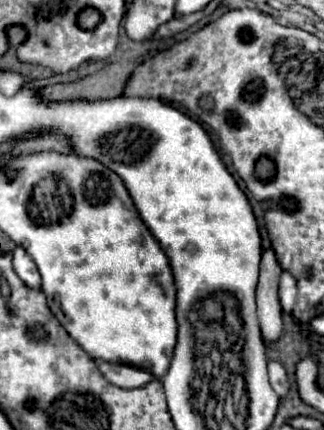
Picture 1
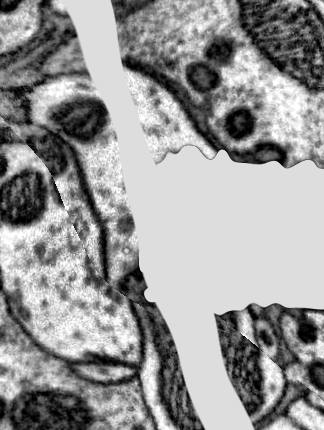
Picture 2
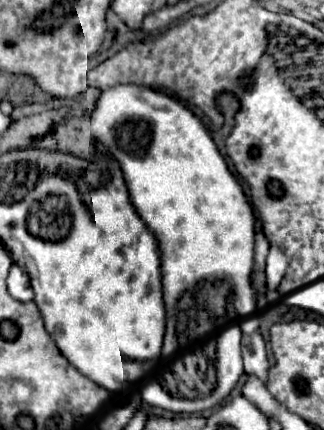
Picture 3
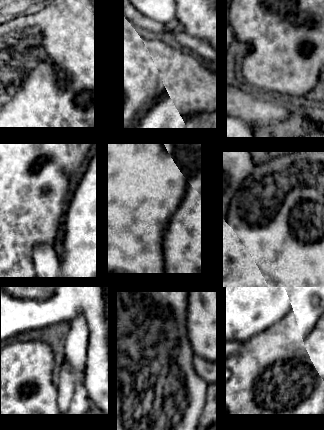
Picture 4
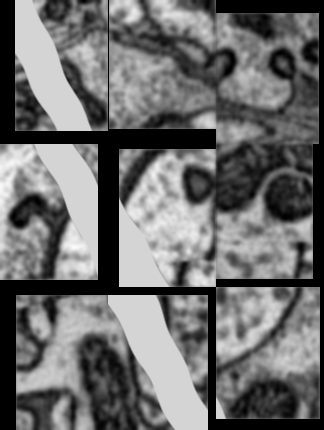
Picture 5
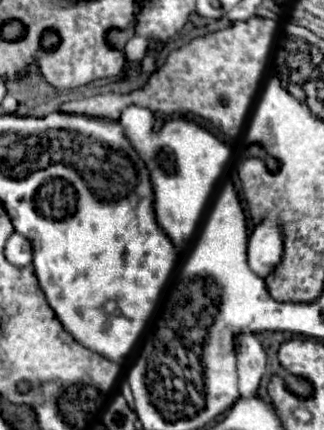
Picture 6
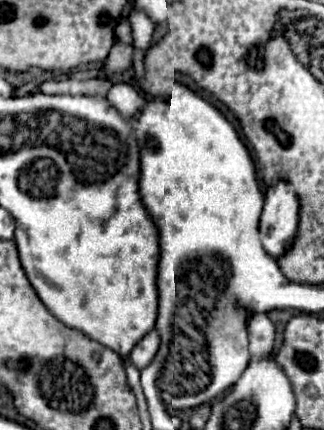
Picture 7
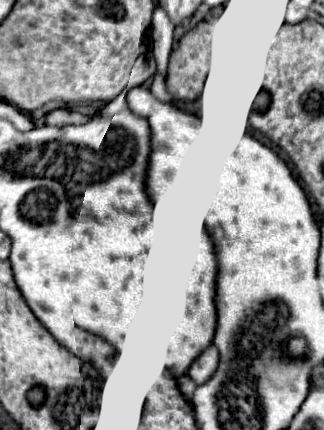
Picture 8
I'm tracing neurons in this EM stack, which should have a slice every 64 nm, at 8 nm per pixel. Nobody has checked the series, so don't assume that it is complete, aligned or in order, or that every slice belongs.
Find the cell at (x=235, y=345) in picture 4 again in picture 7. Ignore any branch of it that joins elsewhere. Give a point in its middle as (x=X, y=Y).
(x=141, y=355)

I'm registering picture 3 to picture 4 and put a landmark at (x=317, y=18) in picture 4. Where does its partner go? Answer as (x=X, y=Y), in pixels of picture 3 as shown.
(x=36, y=23)

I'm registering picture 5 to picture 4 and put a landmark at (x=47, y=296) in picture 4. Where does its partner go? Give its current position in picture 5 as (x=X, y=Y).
(x=34, y=362)

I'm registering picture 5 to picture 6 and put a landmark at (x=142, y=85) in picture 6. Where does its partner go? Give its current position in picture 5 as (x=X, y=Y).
(x=204, y=87)

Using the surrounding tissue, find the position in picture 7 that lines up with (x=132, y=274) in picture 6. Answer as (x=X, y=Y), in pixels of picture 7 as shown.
(x=110, y=252)

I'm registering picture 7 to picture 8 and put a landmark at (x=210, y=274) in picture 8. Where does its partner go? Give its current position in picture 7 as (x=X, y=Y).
(x=155, y=258)

